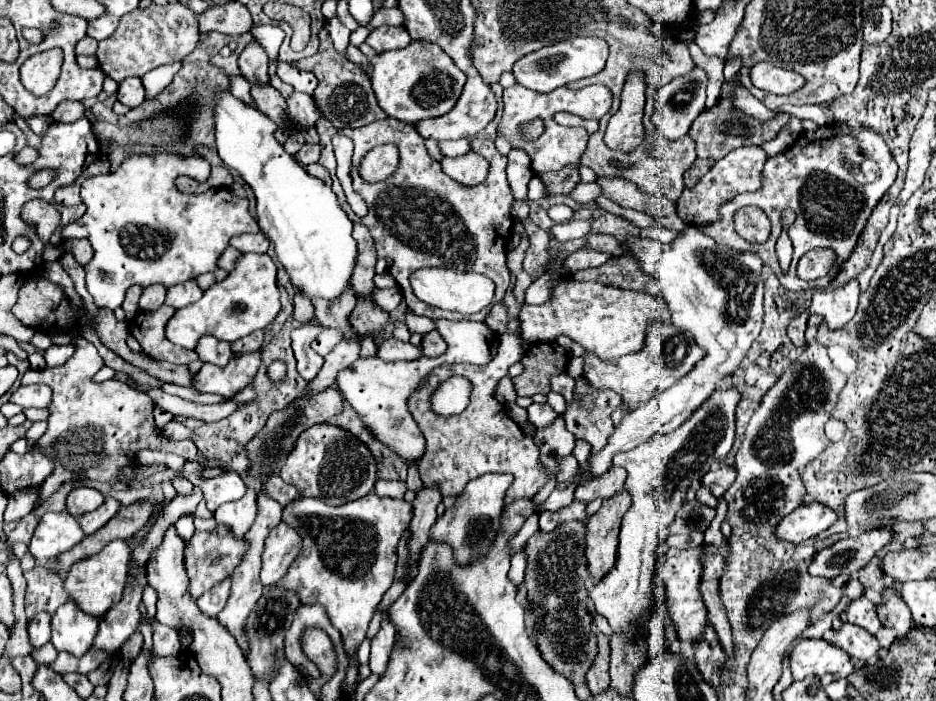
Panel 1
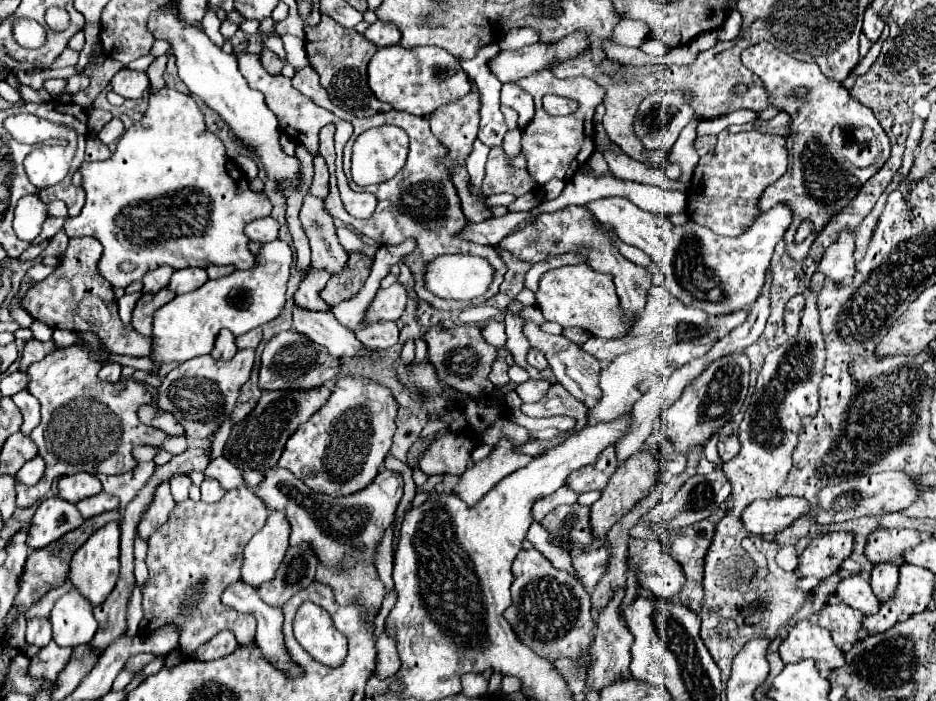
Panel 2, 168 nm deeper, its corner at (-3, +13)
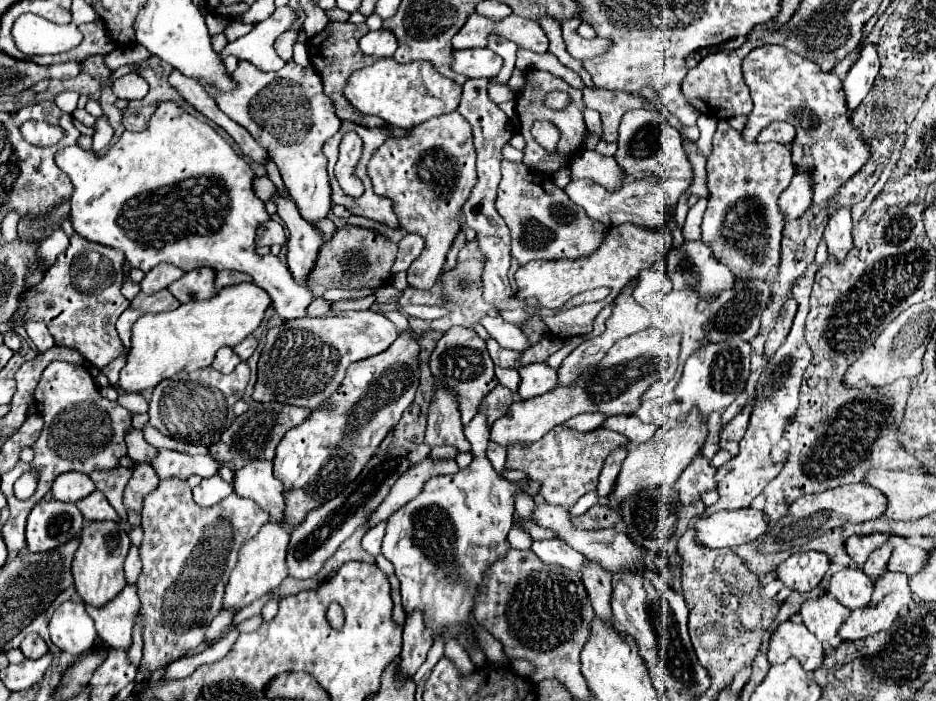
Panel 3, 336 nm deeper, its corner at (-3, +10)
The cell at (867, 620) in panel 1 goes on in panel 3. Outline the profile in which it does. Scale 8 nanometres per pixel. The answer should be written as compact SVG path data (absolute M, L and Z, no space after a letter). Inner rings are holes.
M843 569L831 577L829 591L837 597L837 601L849 609L869 607L873 595L873 581L865 577L863 571Z

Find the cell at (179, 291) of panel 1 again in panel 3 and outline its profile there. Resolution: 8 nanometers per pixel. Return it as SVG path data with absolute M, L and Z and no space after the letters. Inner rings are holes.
M201 267L185 273L181 279L171 283L169 291L179 303L189 303L193 299L211 297L215 293L213 281L215 281L215 271L209 267Z

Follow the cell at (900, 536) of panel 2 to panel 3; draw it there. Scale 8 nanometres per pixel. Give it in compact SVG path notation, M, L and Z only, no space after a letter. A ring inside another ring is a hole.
M871 533L871 535L853 535L845 541L845 549L849 557L857 563L865 563L873 549L885 545L889 541L887 533Z

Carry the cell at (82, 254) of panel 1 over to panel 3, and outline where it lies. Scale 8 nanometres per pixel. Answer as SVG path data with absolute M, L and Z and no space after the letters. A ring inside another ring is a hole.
M73 235L71 245L45 273L43 281L25 293L29 307L25 321L45 323L57 345L73 347L89 363L105 367L125 353L125 345L117 337L115 329L115 321L129 305L129 301L121 295L121 279L123 257L117 253L117 249L109 249Z

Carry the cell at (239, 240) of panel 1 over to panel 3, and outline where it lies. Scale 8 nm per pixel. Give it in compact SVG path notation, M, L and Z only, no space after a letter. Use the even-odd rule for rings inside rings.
M269 219L257 227L257 239L255 241L257 241L257 245L269 245L271 247L275 243L283 245L287 239L285 239L283 227L277 221Z

